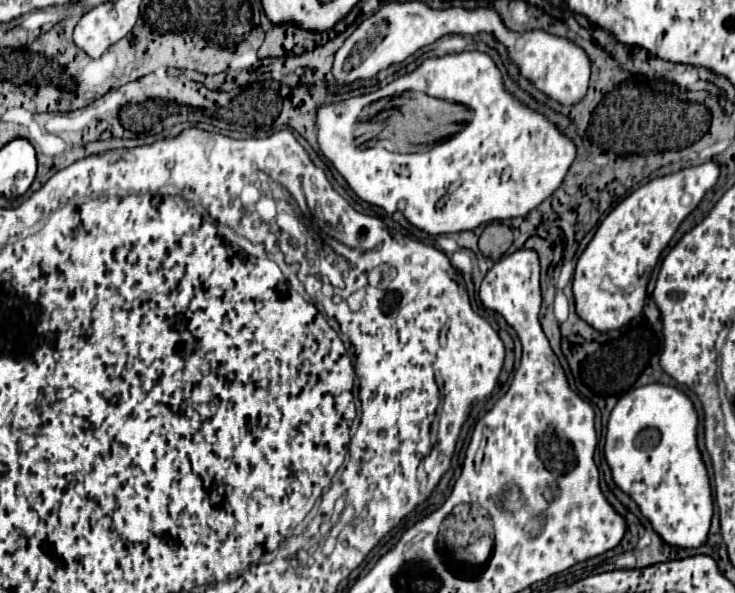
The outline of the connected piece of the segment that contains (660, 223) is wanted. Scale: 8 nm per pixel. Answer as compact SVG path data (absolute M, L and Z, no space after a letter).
M715 162L659 176L639 186L605 216L593 240L579 256L577 276L573 276L575 308L587 324L607 332L625 326L643 310L647 282L663 248L673 238L681 220L685 220L705 192L715 186L717 176L719 168Z

